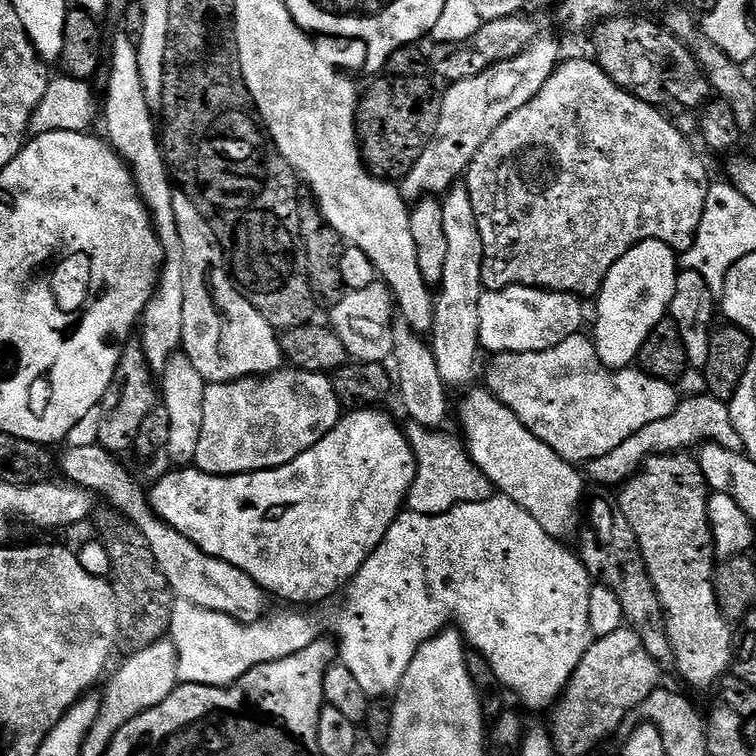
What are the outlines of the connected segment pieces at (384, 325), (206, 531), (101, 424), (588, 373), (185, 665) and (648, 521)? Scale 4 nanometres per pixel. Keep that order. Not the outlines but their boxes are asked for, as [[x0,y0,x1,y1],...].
[[330,282,394,364],[150,407,416,606],[96,342,158,454],[486,334,678,466],[170,599,322,688],[618,452,734,689]]

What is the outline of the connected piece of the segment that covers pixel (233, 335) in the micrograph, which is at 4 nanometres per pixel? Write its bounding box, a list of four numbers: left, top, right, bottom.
[174,190,282,384]

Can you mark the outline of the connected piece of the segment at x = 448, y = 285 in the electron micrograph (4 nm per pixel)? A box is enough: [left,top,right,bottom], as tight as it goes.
[430,182,486,390]

